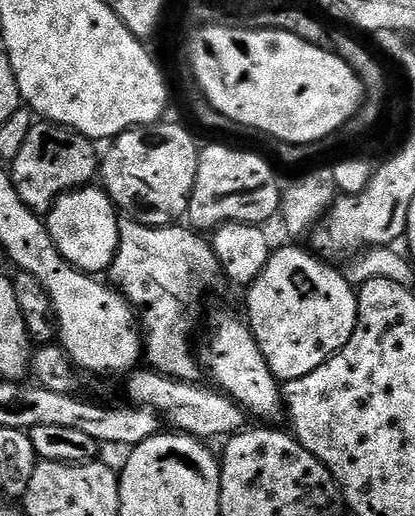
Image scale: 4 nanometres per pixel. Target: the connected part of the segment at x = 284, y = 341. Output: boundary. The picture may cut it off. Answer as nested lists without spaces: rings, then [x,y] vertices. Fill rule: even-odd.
[[[287,245],[284,249],[276,248],[269,263],[265,263],[265,271],[261,271],[261,275],[257,275],[255,282],[246,290],[245,320],[251,327],[256,343],[261,347],[261,355],[265,355],[265,363],[269,363],[269,371],[273,371],[280,383],[301,379],[301,375],[317,371],[321,363],[325,363],[336,351],[349,343],[357,327],[359,298],[356,286],[331,265],[334,264],[328,263],[307,247],[298,249],[295,245]]]

